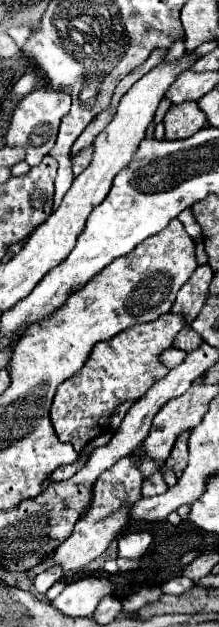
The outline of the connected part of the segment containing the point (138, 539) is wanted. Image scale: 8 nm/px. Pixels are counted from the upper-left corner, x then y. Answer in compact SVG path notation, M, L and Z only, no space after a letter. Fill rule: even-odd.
M130 532L130 534L124 534L118 540L120 556L128 558L128 560L138 560L146 552L150 542L152 542L152 536L148 532Z

